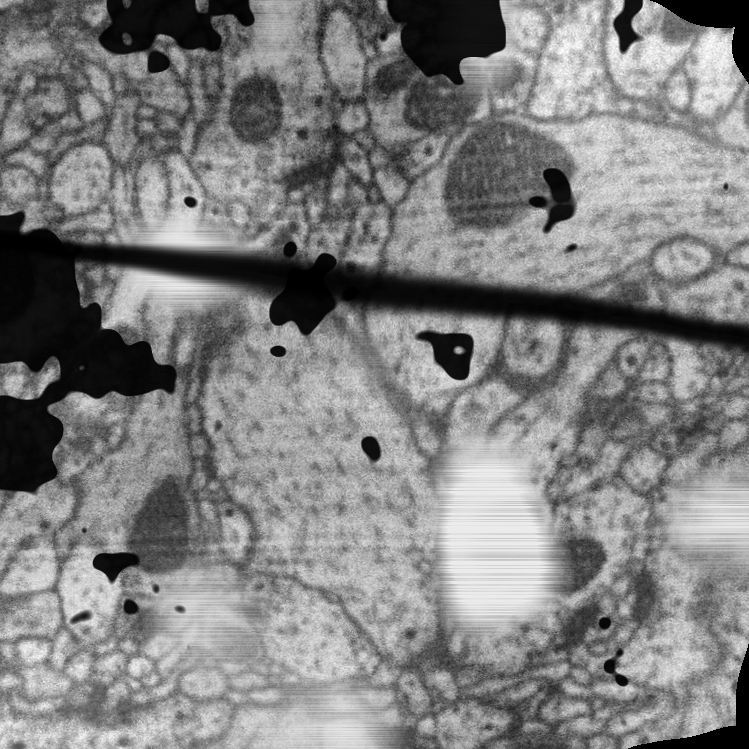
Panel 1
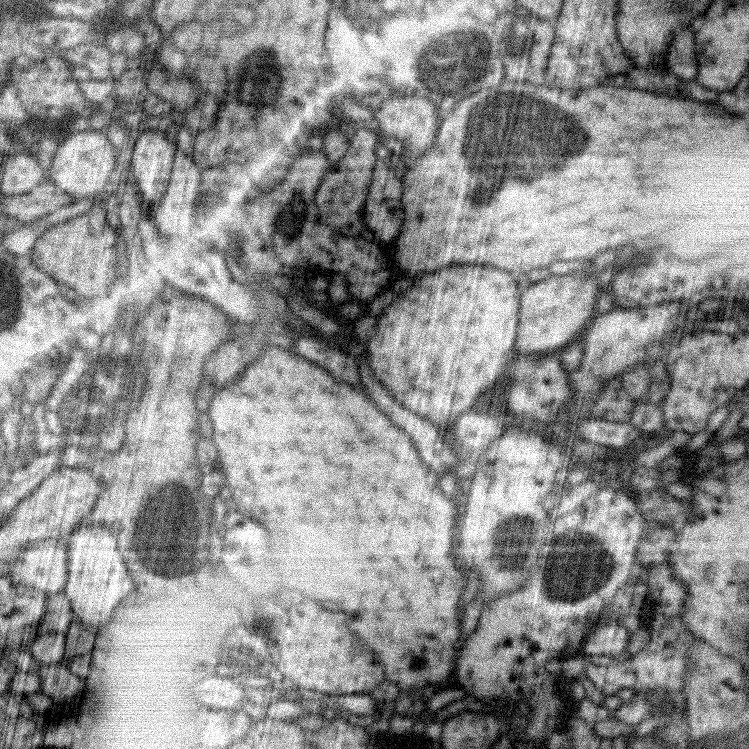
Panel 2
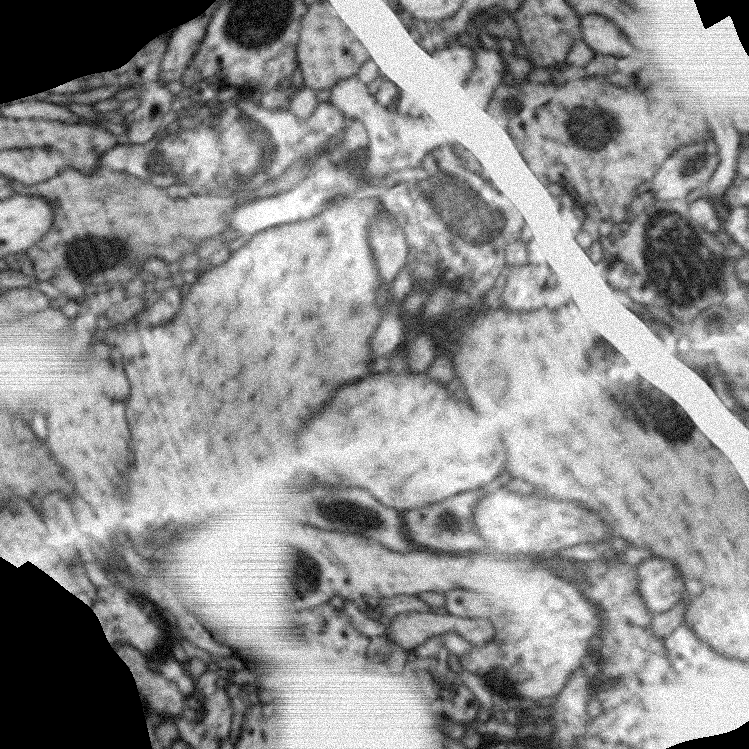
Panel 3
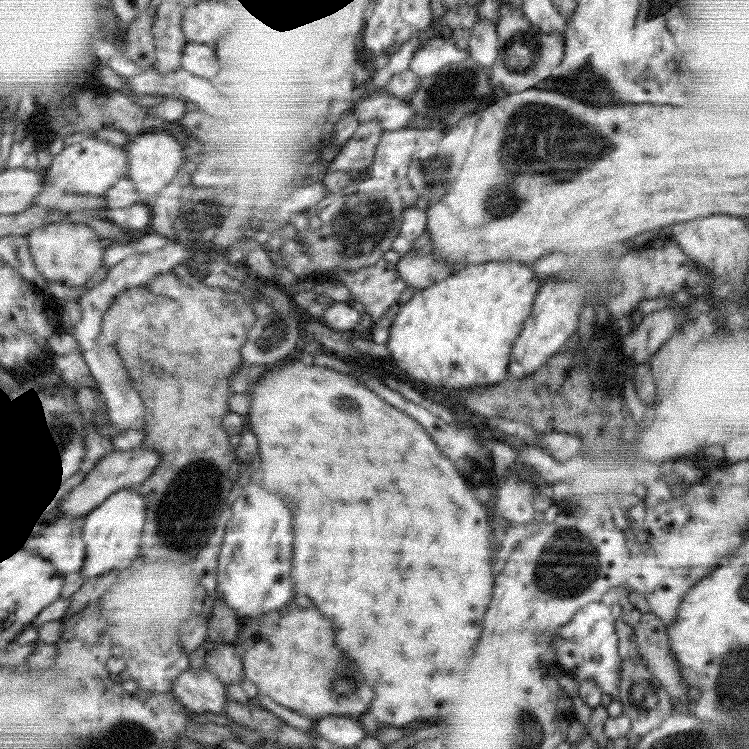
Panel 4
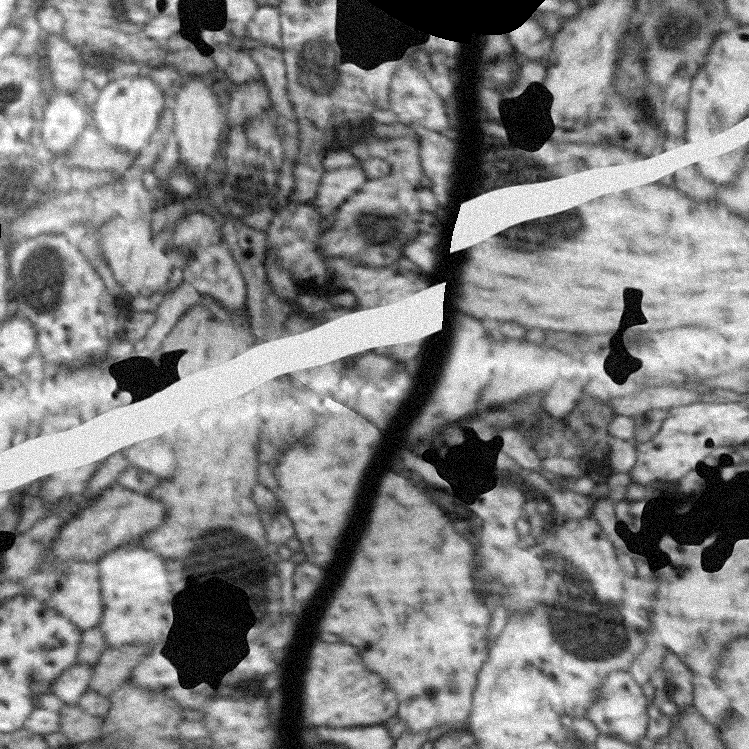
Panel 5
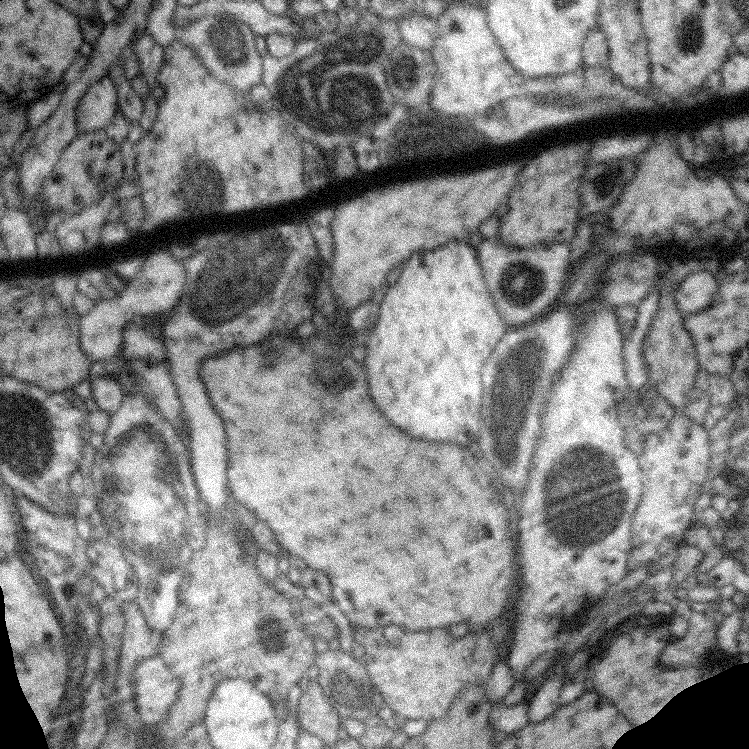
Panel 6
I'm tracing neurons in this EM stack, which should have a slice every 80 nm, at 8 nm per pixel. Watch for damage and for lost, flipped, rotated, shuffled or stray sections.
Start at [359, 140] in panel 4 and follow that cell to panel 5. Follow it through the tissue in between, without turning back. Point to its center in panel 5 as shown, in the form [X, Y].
[378, 221]

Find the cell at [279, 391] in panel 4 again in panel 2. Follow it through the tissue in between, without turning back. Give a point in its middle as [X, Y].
[356, 517]

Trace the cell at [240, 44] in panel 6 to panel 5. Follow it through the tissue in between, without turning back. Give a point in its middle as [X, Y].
[415, 101]

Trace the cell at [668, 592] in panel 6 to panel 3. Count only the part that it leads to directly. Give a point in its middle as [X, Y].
[160, 696]

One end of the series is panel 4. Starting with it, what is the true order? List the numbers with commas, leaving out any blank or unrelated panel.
4, 5, 2, 1, 3, 6

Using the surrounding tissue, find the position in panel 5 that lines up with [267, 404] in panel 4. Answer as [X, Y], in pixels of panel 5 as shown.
[308, 480]

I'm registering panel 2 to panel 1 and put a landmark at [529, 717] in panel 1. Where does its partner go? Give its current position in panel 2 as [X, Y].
[535, 718]

